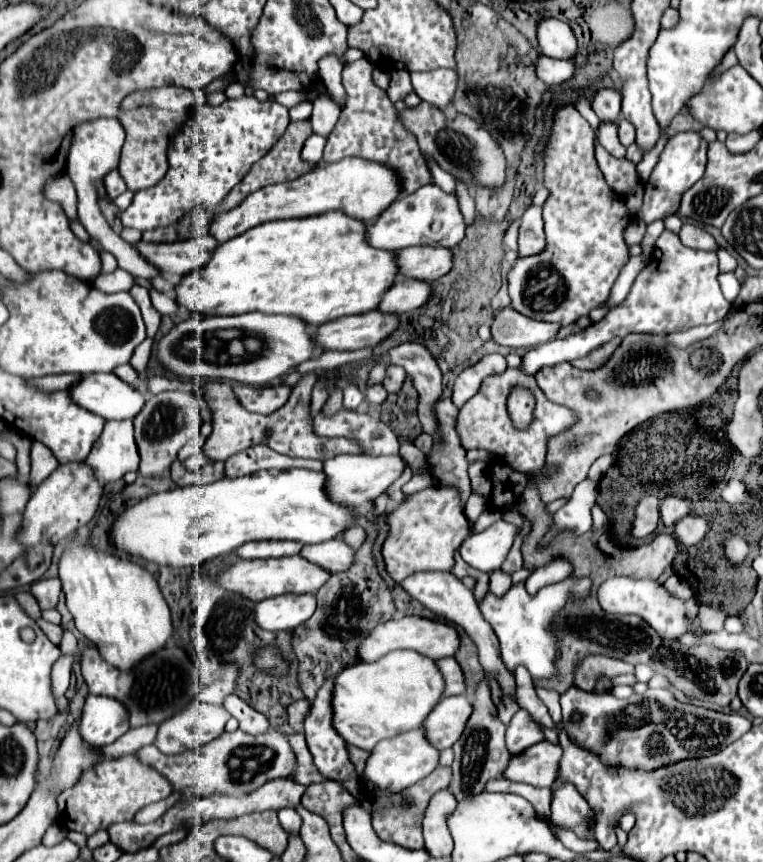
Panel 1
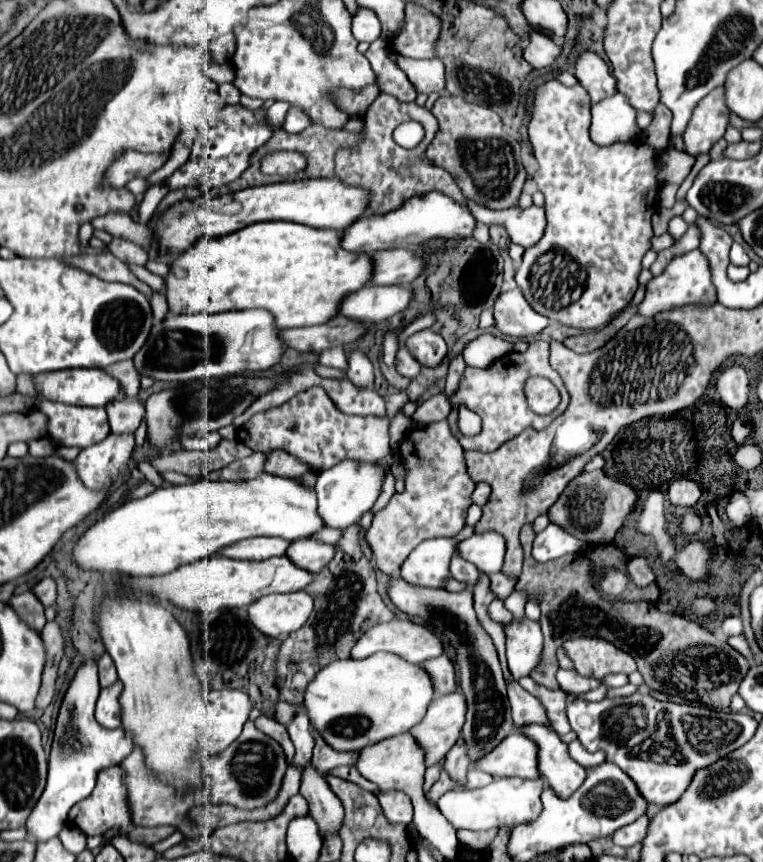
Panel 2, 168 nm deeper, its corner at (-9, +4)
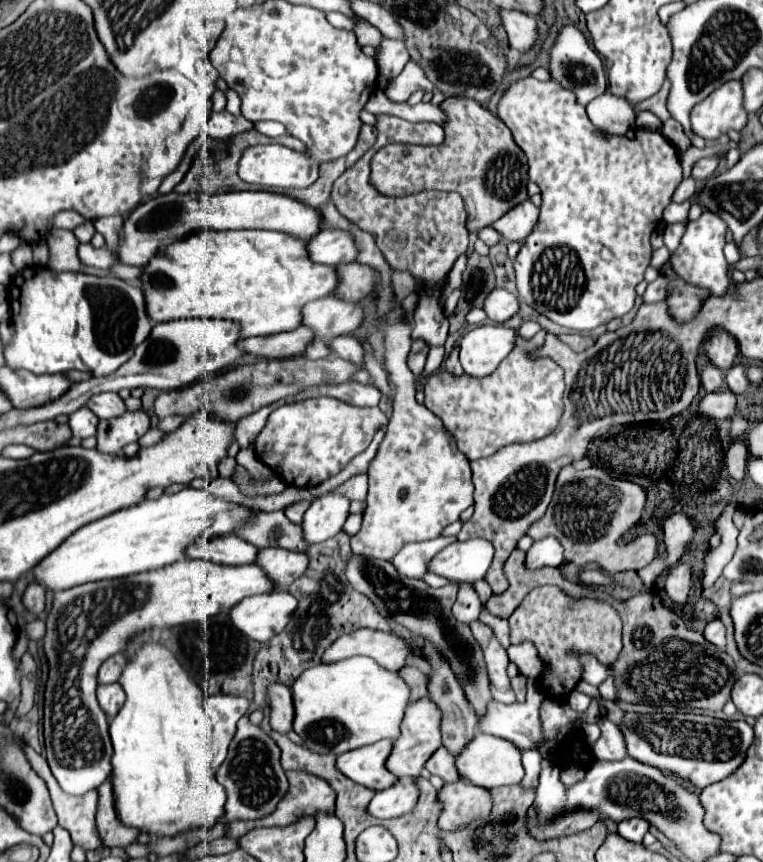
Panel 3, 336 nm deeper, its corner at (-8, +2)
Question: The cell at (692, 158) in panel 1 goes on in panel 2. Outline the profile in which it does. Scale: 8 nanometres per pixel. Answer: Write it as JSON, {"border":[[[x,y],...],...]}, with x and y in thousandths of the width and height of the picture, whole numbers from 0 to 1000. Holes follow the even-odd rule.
{"border":[[[950,101],[934,103],[908,126],[906,140],[895,154],[903,180],[927,177],[937,164],[950,157],[955,145],[955,124],[950,119]]]}

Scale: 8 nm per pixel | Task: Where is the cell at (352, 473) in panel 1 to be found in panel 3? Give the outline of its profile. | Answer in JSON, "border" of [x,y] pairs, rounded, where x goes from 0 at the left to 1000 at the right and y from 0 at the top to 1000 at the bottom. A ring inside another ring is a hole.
{"border":[[[430,570],[412,579],[398,597],[398,623],[409,630],[422,630],[438,623],[459,597],[459,579],[443,570]]]}

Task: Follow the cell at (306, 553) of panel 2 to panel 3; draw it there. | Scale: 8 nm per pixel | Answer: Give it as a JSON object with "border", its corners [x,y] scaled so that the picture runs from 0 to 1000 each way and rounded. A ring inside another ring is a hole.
{"border":[[[354,635],[341,639],[336,653],[346,660],[346,665],[359,674],[364,683],[377,683],[388,672],[401,665],[406,648],[401,642]]]}

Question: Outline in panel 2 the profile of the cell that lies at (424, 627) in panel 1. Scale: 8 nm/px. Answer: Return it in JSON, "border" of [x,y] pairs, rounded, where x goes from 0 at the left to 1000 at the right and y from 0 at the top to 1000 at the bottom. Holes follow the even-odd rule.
{"border":[[[515,718],[510,723],[499,723],[499,725],[491,725],[486,730],[481,730],[481,734],[476,734],[476,739],[465,746],[465,753],[460,753],[460,762],[463,765],[476,765],[481,760],[489,760],[494,755],[510,755],[515,760],[523,760],[526,765],[536,767],[536,769],[554,769],[565,762],[575,762],[581,758],[581,751],[578,751],[578,744],[554,725],[544,725],[533,718]]]}

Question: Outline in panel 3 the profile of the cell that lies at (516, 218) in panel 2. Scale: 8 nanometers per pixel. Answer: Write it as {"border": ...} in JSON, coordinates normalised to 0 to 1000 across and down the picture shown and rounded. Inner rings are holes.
{"border":[[[687,233],[676,240],[671,240],[666,247],[661,247],[653,256],[647,256],[647,266],[663,277],[663,280],[676,280],[684,282],[692,273],[695,266],[702,263],[705,259],[708,242],[697,238],[697,233]]]}

